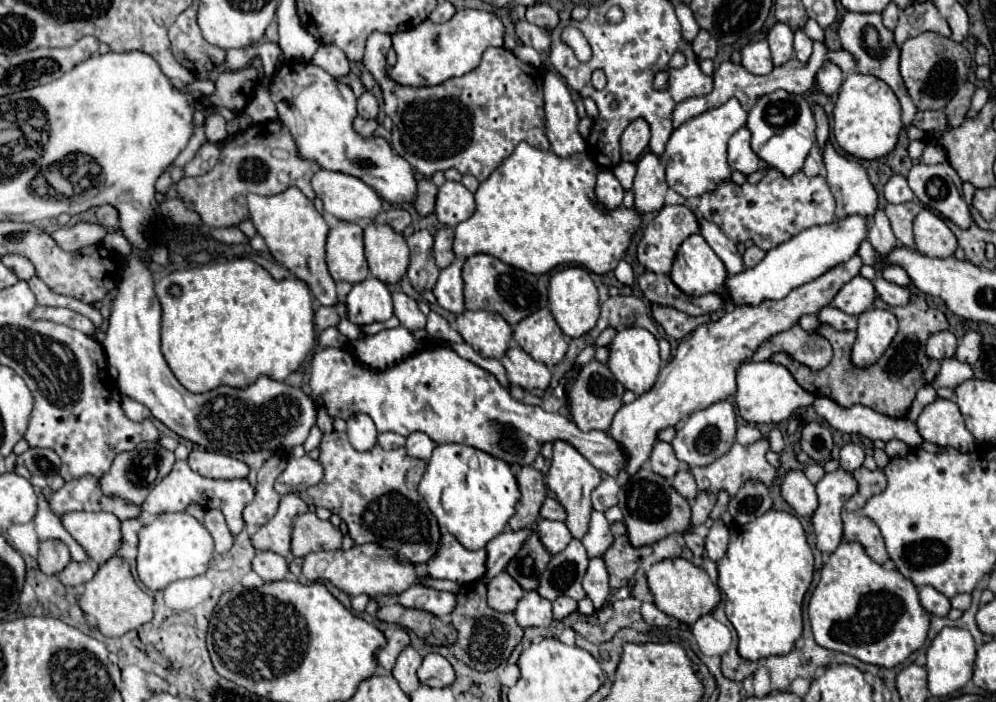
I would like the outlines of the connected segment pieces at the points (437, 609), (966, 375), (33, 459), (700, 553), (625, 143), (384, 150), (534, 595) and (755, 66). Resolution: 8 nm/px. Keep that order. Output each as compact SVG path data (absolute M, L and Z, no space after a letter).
M412 585L402 595L394 595L394 599L404 607L424 609L436 617L448 617L456 607L456 595L446 591L436 591L424 585Z
M956 357L942 359L942 369L938 371L936 379L932 381L932 387L958 387L960 383L968 381L972 377L972 367L968 363L960 363Z
M30 447L18 457L18 465L24 465L32 475L40 475L44 479L52 479L60 471L60 457L52 449Z
M694 531L684 533L684 541L688 545L688 549L696 555L696 557L704 557L704 539L700 535L696 535Z
M642 117L634 119L626 127L620 143L622 143L622 159L636 163L640 159L640 155L648 149L648 143L650 143L648 123Z
M286 61L272 77L270 95L272 95L272 101L276 103L278 119L288 127L288 131L294 139L298 157L314 161L322 169L340 171L340 173L358 177L366 185L370 185L382 199L386 199L390 203L412 203L416 199L418 181L414 177L412 165L404 157L396 155L384 137L362 137L354 131L352 121L356 119L356 97L346 83L340 83L336 77L328 75L324 69L320 69L312 63Z
M528 591L516 611L516 621L520 627L548 627L552 623L552 603L538 595L538 591Z
M764 39L744 45L740 55L742 55L742 67L752 75L768 75L774 67L768 43Z

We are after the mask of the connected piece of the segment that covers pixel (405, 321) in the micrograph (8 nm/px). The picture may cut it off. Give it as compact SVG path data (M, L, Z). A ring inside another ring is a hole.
M392 293L394 299L394 315L400 319L400 325L408 331L424 329L426 327L426 315L418 309L416 301L404 293Z

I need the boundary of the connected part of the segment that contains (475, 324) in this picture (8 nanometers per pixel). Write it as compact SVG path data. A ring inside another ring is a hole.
M464 311L456 317L458 333L482 357L502 359L512 339L512 327L502 315L490 311Z

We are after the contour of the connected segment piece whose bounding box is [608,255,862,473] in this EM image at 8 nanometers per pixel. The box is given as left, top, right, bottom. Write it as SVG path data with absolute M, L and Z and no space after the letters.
M854 255L846 263L836 265L818 279L792 289L780 301L764 301L756 307L746 305L732 307L716 323L706 323L700 325L696 331L692 331L690 339L684 339L678 345L676 355L670 359L670 363L660 369L654 387L642 393L634 403L622 405L622 409L614 417L608 435L614 437L626 451L628 455L626 471L636 473L644 465L644 461L652 453L656 433L660 429L674 427L682 417L694 411L702 411L704 407L710 407L712 403L718 403L734 395L736 371L746 359L750 359L756 353L760 343L764 343L776 333L794 327L802 315L818 313L822 307L830 305L840 287L860 273L860 267L862 261L858 255Z

